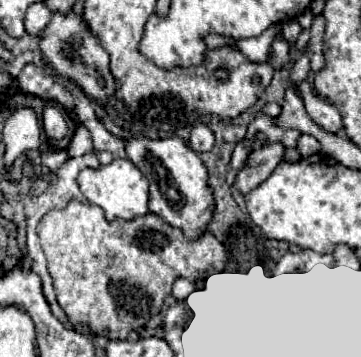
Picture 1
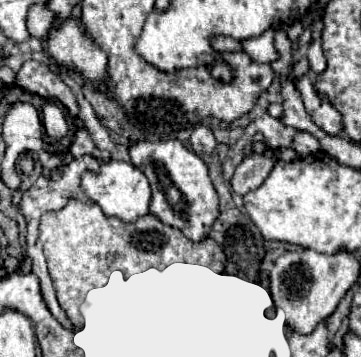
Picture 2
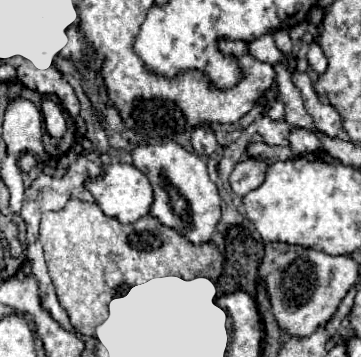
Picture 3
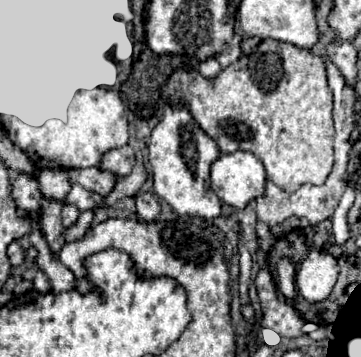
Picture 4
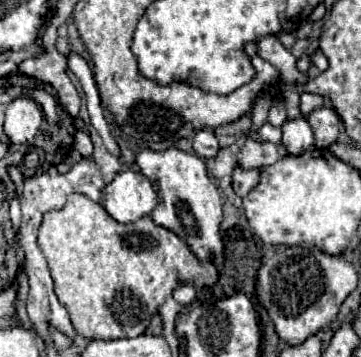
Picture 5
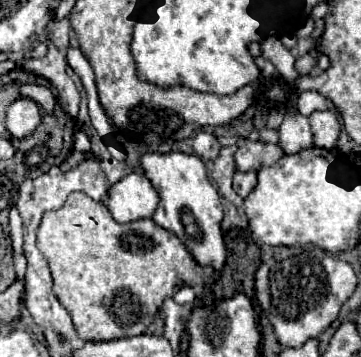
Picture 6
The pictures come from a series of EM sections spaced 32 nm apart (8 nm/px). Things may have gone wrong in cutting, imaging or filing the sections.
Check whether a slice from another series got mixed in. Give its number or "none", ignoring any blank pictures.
none

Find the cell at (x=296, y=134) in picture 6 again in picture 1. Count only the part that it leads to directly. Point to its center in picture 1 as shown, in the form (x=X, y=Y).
(x=307, y=146)

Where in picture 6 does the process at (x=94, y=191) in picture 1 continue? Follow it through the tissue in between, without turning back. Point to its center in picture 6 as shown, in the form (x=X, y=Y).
(x=133, y=200)

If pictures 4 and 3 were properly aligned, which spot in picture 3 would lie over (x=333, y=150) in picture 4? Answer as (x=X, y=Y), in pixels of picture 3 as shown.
(x=42, y=249)

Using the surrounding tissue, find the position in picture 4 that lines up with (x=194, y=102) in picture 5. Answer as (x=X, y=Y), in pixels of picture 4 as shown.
(x=146, y=248)

